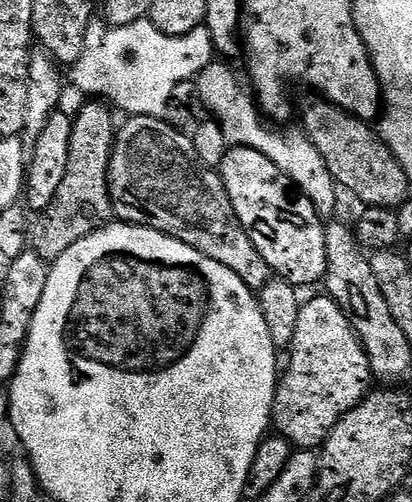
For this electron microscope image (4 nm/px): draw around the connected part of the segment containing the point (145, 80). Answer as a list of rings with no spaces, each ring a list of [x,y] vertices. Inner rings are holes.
[[[145,18],[135,20],[133,24],[112,26],[109,29],[104,41],[97,46],[96,52],[87,53],[88,81],[85,82],[84,88],[88,92],[109,92],[122,107],[129,108],[127,111],[137,116],[161,115],[165,111],[163,108],[174,100],[178,89],[187,85],[188,79],[198,77],[200,72],[214,60],[213,40],[204,26],[189,32],[187,36],[170,36],[157,24],[153,24],[151,19]]]

